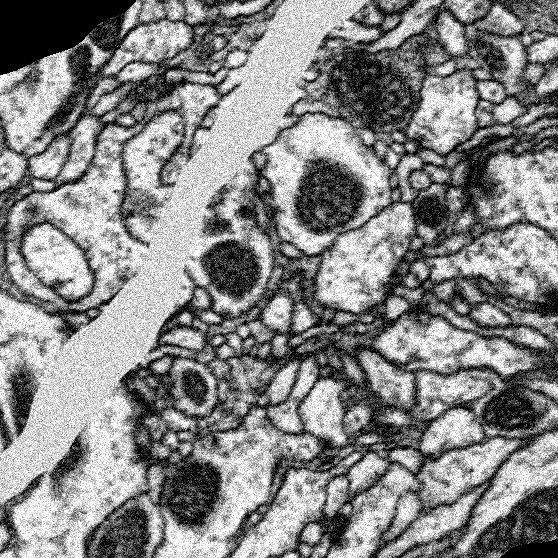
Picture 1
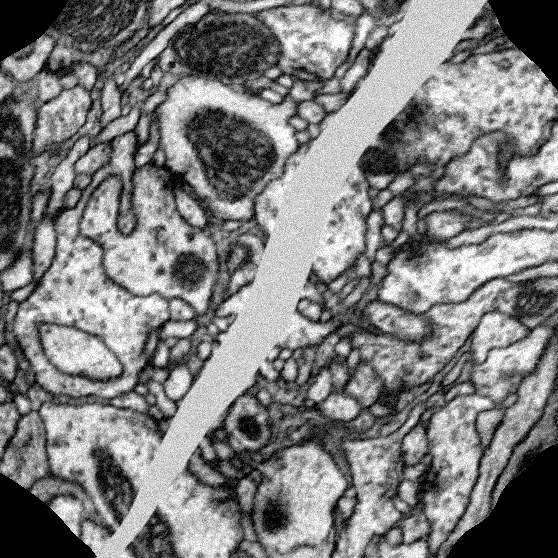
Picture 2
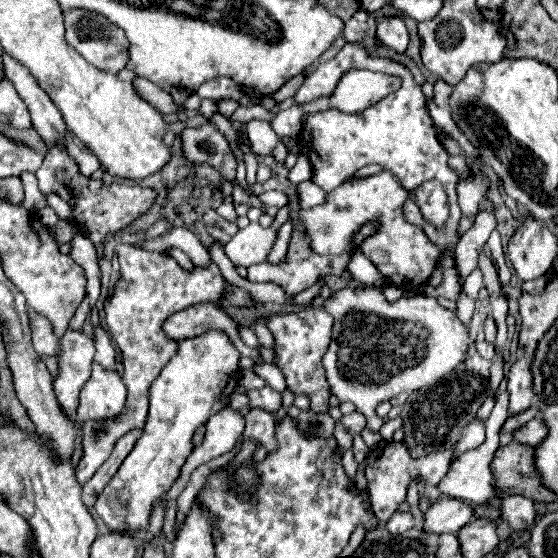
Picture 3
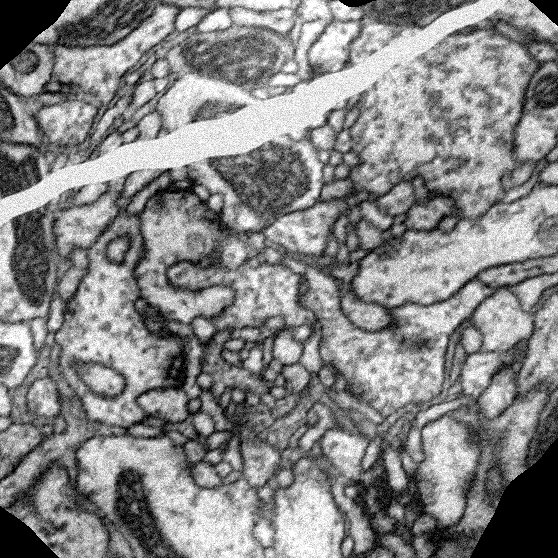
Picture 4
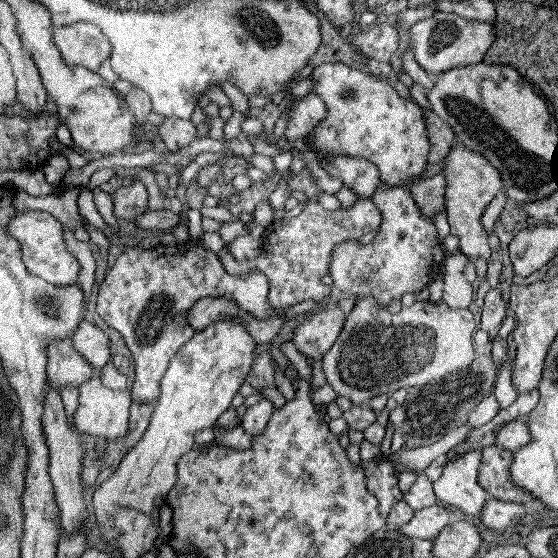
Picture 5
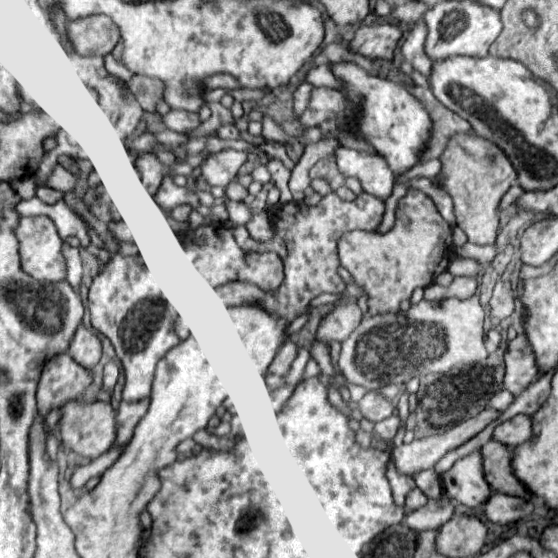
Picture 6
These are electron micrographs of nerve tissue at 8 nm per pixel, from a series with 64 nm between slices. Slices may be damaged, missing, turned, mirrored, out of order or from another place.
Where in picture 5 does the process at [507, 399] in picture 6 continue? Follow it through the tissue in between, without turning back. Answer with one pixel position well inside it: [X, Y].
[485, 412]

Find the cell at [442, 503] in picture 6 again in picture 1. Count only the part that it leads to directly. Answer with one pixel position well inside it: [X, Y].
[452, 37]

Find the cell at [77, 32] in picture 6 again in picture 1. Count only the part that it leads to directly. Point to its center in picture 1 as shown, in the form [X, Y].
[118, 554]

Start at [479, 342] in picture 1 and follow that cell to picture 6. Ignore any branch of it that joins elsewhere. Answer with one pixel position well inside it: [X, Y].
[191, 380]

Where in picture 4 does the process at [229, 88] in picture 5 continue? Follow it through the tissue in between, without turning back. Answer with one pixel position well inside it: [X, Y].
[195, 451]

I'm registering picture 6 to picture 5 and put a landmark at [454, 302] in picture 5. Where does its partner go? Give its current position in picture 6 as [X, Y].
[464, 296]

